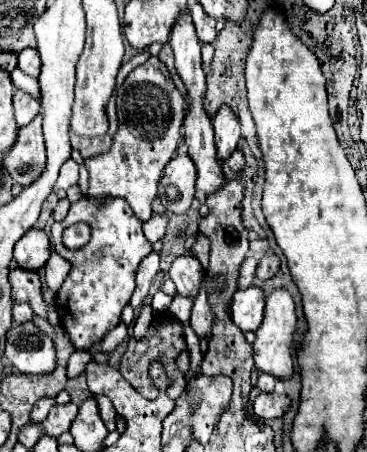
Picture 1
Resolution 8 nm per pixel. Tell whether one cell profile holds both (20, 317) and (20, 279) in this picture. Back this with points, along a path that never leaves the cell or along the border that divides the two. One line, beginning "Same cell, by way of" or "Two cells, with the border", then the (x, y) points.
Two cells, with the border (13, 302), (29, 303), (32, 306), (34, 315)

